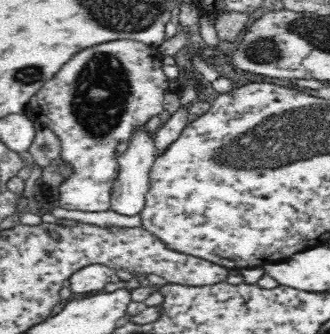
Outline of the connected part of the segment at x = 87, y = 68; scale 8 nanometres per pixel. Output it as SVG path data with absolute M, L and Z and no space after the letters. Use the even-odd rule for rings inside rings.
M116 39L92 45L64 63L56 77L46 81L46 85L30 99L30 105L26 107L27 117L32 122L44 123L60 138L60 158L72 167L72 174L59 187L60 207L88 212L111 209L112 185L119 171L116 146L129 141L134 127L144 126L164 111L164 94L169 91L170 81L162 70L163 59L157 46L134 40Z

